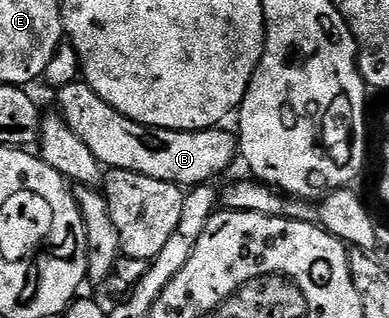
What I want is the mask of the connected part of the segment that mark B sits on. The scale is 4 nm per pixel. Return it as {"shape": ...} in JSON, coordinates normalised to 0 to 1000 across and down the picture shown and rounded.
{"shape":[[[221,258],[172,264],[152,280],[149,302],[152,362],[165,368],[190,421],[231,459],[231,484],[242,484],[270,531],[334,535],[465,585],[524,585],[553,553],[571,550],[596,513],[609,513],[609,431],[573,415],[573,399],[522,403],[506,415],[380,403],[293,346],[293,333],[252,308],[247,286]]]}

